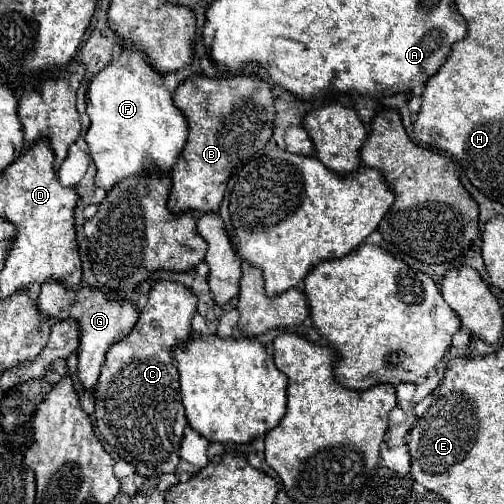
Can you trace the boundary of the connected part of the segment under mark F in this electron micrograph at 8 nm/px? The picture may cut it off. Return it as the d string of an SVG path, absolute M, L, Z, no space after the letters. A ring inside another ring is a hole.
M123 48L117 60L113 60L107 68L103 68L99 74L93 76L87 92L87 114L91 118L91 126L85 134L85 142L97 168L95 186L107 192L121 180L131 176L143 176L153 172L169 174L187 142L185 118L173 106L171 94L163 86L163 78L159 78L157 72L149 68L145 56L141 56L141 52L133 48Z

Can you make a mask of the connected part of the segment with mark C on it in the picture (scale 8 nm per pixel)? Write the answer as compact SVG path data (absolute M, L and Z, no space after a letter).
M157 282L149 300L129 336L121 342L113 344L107 350L105 364L95 388L95 424L103 440L111 446L111 450L125 462L135 466L139 476L161 476L167 472L175 472L179 464L179 448L183 440L183 430L187 426L181 394L179 394L179 374L173 364L173 350L187 342L193 334L191 320L197 312L197 298L177 282Z

